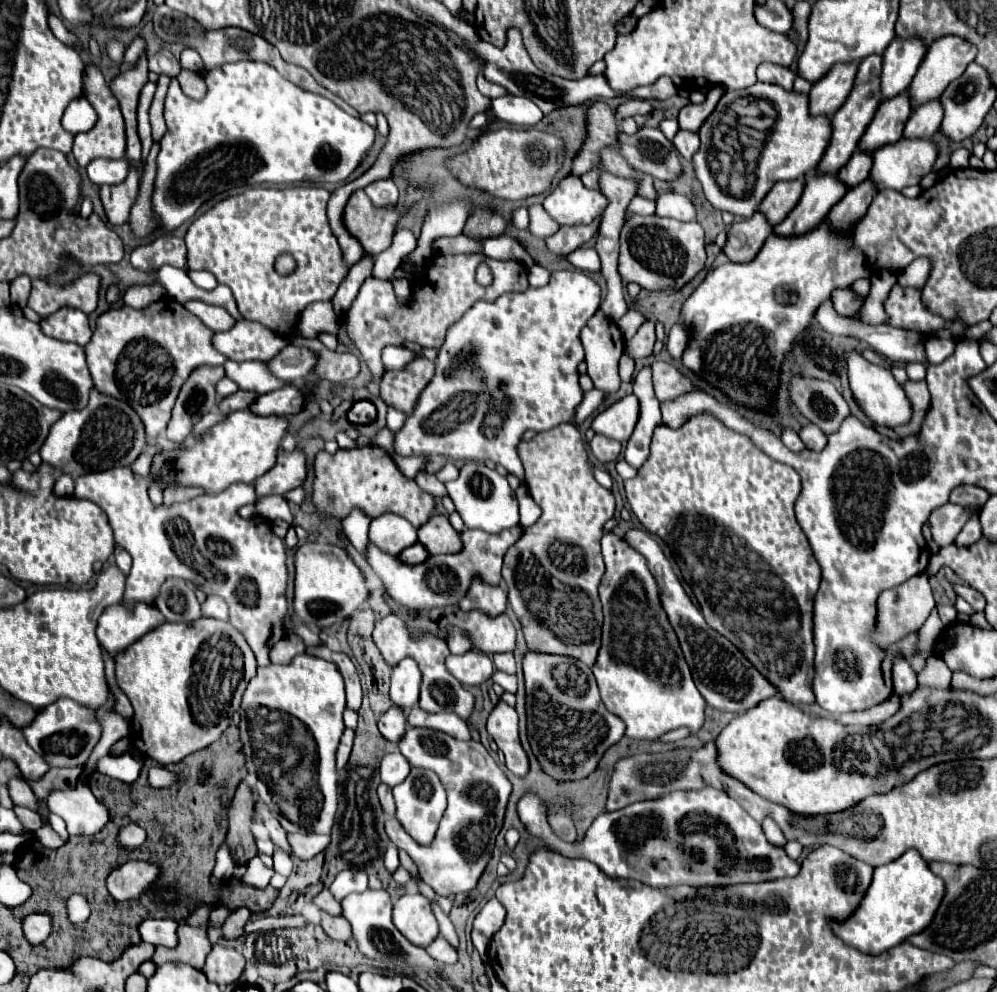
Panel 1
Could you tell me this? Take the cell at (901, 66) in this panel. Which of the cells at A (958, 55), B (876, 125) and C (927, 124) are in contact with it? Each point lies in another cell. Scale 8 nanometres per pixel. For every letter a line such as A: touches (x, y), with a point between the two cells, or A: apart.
A: touches (917, 69)
B: touches (894, 97)
C: apart

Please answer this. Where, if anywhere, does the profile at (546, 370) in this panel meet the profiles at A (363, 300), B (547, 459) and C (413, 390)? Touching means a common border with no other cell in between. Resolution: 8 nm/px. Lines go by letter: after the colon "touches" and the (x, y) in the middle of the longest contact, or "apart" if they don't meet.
A: touches (472, 308)
B: touches (520, 460)
C: touches (424, 389)

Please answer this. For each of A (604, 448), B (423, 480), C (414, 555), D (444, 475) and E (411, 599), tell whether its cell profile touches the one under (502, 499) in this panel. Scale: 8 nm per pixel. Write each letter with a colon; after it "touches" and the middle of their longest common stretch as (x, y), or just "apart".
A: apart
B: touches (446, 489)
C: apart
D: touches (456, 478)
E: touches (491, 533)

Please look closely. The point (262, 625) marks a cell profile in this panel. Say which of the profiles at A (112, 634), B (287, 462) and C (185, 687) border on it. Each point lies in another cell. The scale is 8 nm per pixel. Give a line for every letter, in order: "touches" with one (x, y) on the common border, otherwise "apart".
A: touches (137, 604)
B: touches (254, 492)
C: touches (245, 640)

